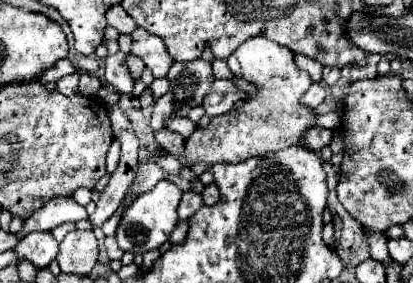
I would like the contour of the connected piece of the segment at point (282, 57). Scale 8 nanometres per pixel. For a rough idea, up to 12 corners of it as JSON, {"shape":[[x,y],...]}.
{"shape":[[245,40],[229,70],[263,92],[211,118],[179,162],[237,164],[315,126],[293,52]]}

